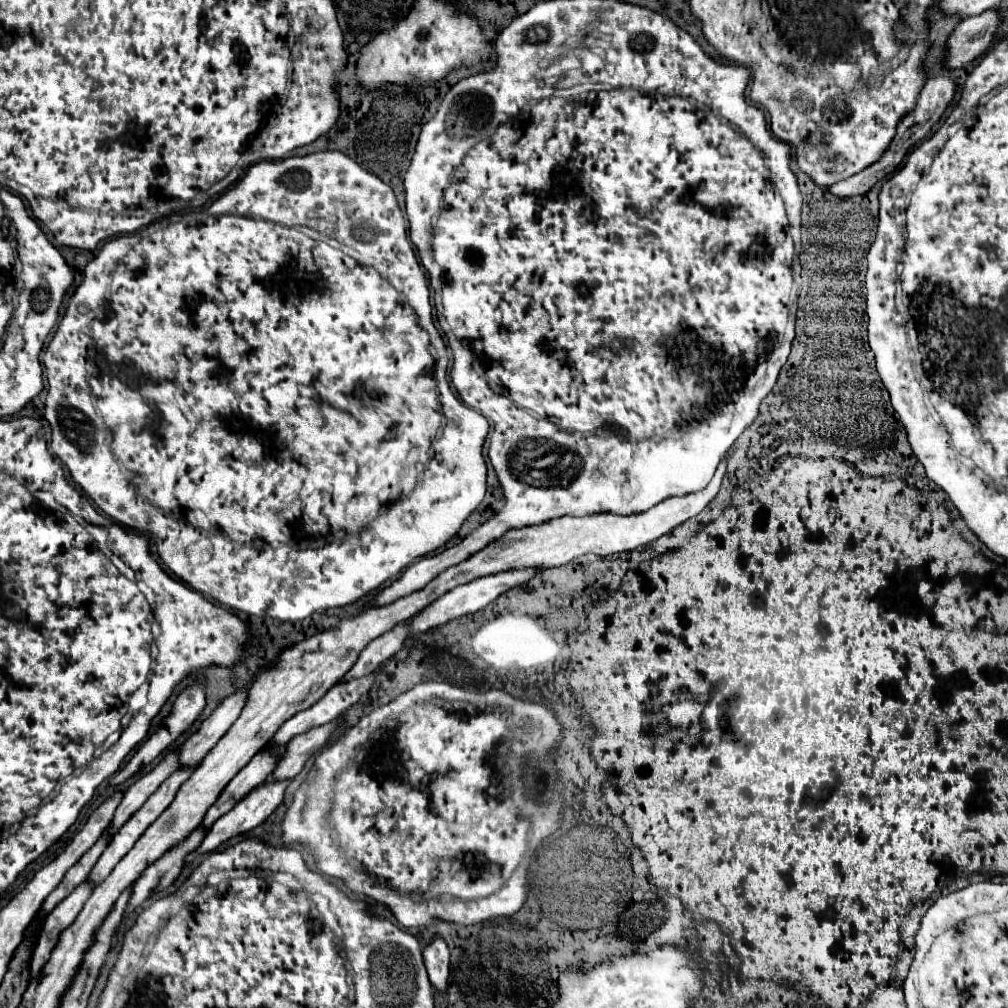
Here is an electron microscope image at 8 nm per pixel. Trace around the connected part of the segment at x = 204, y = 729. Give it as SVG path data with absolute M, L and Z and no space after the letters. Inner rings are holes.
M249 687L235 691L233 695L225 697L219 707L201 723L199 731L193 733L179 753L181 765L197 765L203 761L203 757L215 747L215 743L227 733L227 729L233 725L233 721L241 715L241 709L245 707Z

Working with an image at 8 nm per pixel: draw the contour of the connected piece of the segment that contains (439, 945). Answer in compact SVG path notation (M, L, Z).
M435 935L431 943L423 949L423 961L433 987L443 991L449 979L449 947L441 935Z

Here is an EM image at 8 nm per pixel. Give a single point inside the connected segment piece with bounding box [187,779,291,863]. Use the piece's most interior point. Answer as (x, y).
(257, 805)

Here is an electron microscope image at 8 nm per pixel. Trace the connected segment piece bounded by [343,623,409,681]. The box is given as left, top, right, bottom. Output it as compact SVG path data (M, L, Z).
M399 623L391 631L383 633L375 641L371 641L359 655L359 661L353 665L353 669L343 677L343 681L363 677L363 675L375 671L379 667L379 663L383 663L387 657L391 657L393 653L397 653L403 647L403 641L407 639L407 635L409 635L409 623Z

